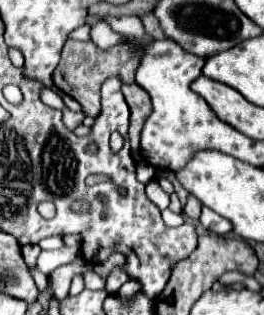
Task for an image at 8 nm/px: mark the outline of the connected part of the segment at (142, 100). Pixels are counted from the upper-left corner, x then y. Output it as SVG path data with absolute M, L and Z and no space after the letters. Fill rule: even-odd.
M124 84L122 86L122 92L124 92L124 98L130 106L130 130L128 130L128 136L130 136L130 146L132 146L132 158L134 162L140 162L140 130L144 126L144 120L150 116L150 100L148 100L148 94L138 88L138 84Z

